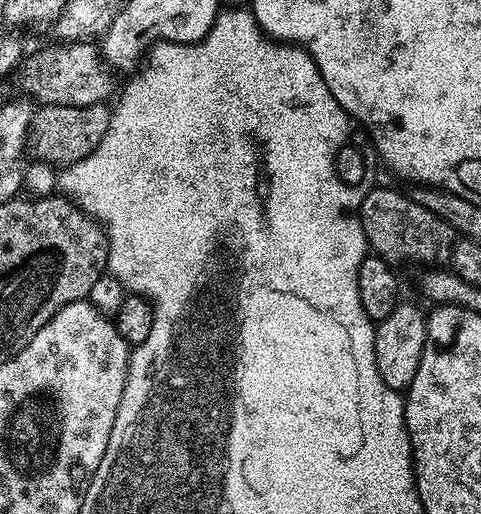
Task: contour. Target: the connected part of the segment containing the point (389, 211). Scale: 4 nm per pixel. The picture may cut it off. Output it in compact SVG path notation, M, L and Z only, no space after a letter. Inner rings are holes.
M391 188L364 191L357 211L370 251L380 256L382 260L386 260L388 264L443 266L450 261L457 233L444 220L437 218L437 214L413 202L406 191L394 192Z

